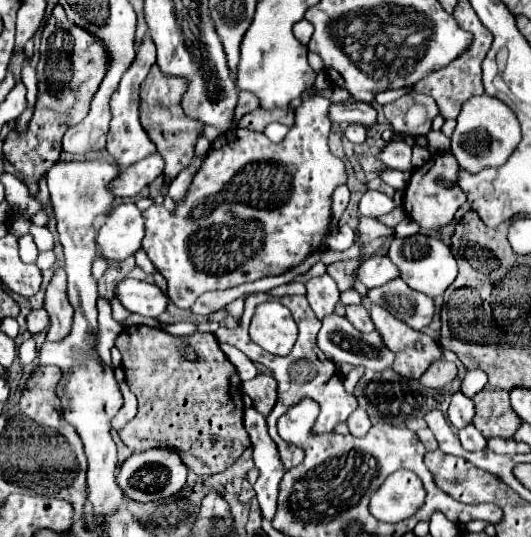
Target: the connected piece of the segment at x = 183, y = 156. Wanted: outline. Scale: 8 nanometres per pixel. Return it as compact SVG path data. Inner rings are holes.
M157 65L151 67L149 75L141 83L141 107L139 107L141 125L147 131L149 139L157 145L157 151L165 161L167 181L173 181L173 177L177 177L179 171L183 171L191 163L191 159L195 157L193 145L197 139L197 131L203 129L199 121L189 119L181 109L181 95L185 93L185 89L187 89L187 83L183 79L165 77Z

